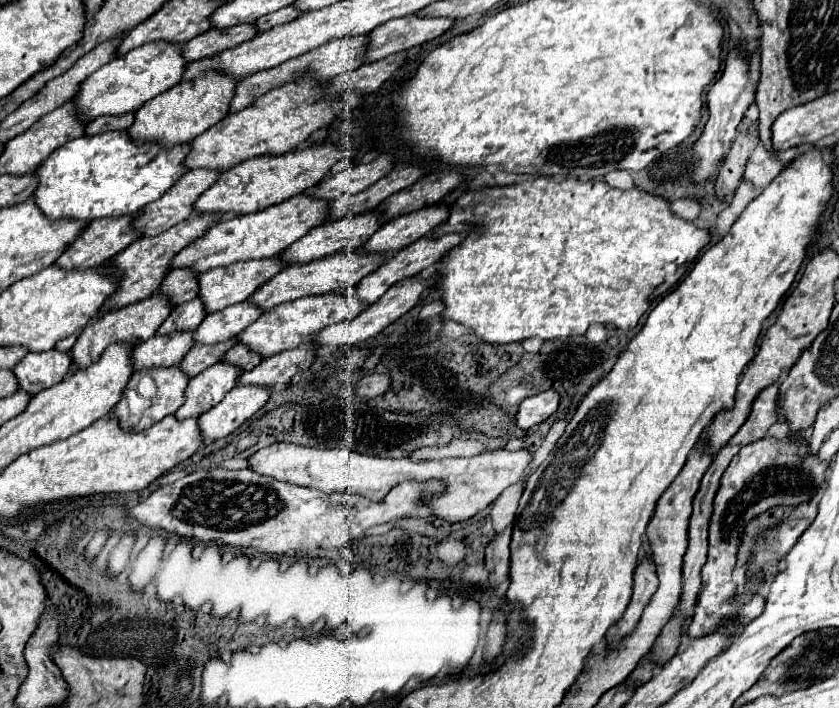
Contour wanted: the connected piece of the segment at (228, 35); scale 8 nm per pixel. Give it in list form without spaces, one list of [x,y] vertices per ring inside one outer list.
[[[238,24],[232,28],[224,28],[224,30],[210,28],[208,32],[186,42],[182,46],[182,56],[186,62],[194,62],[194,60],[206,58],[210,54],[222,52],[226,48],[234,48],[234,46],[242,44],[244,40],[250,40],[252,36],[256,36],[254,24]]]

